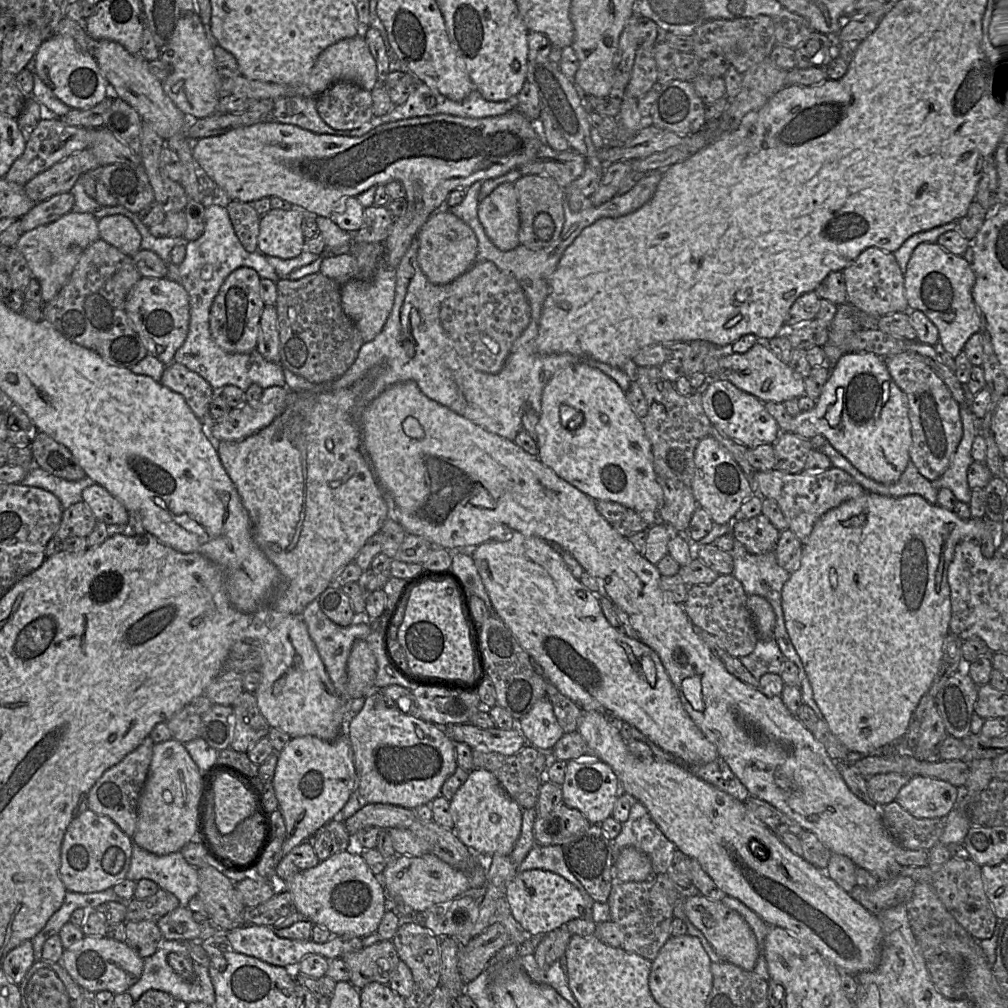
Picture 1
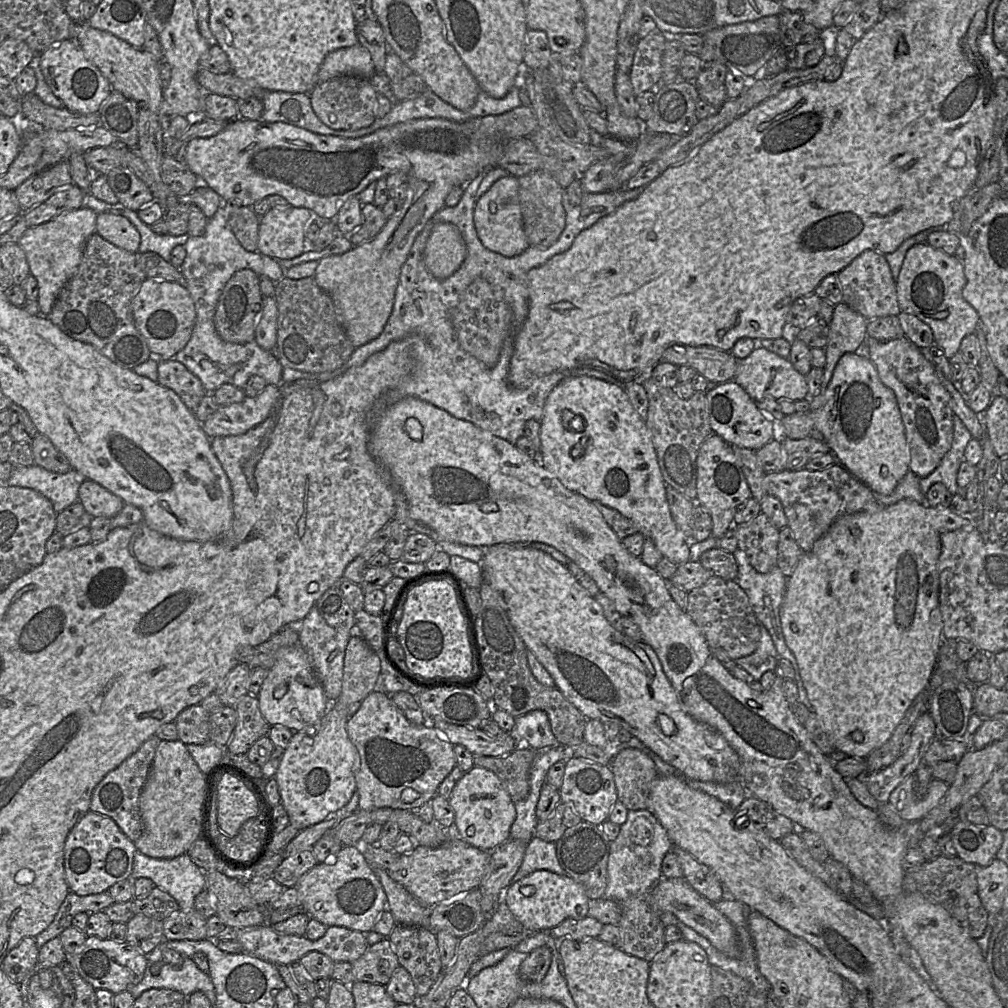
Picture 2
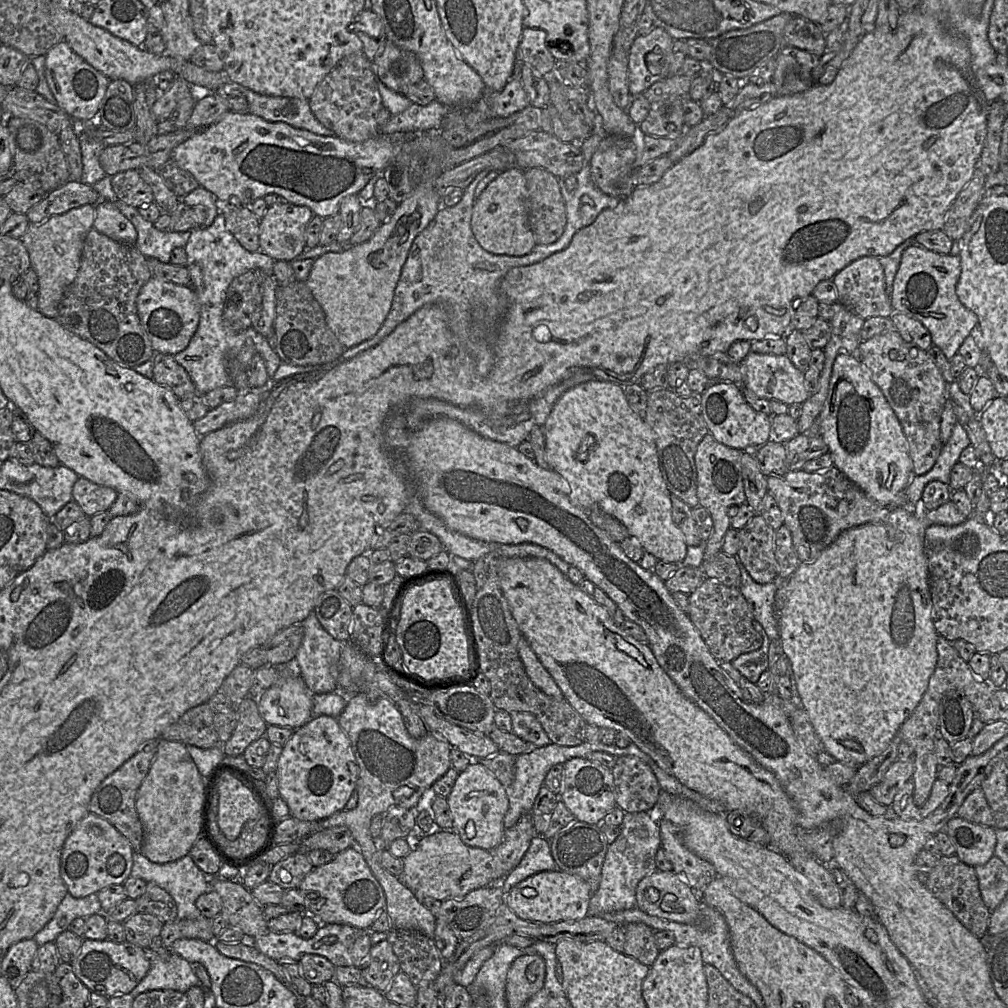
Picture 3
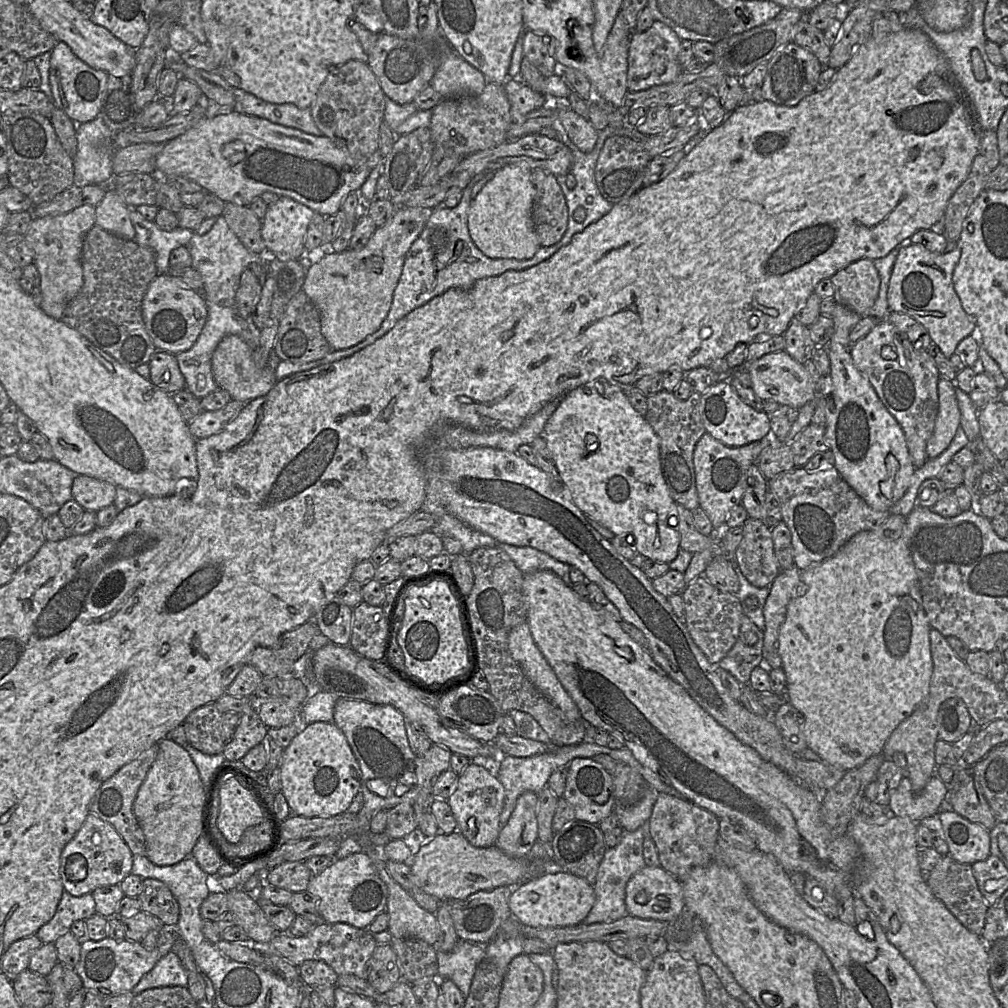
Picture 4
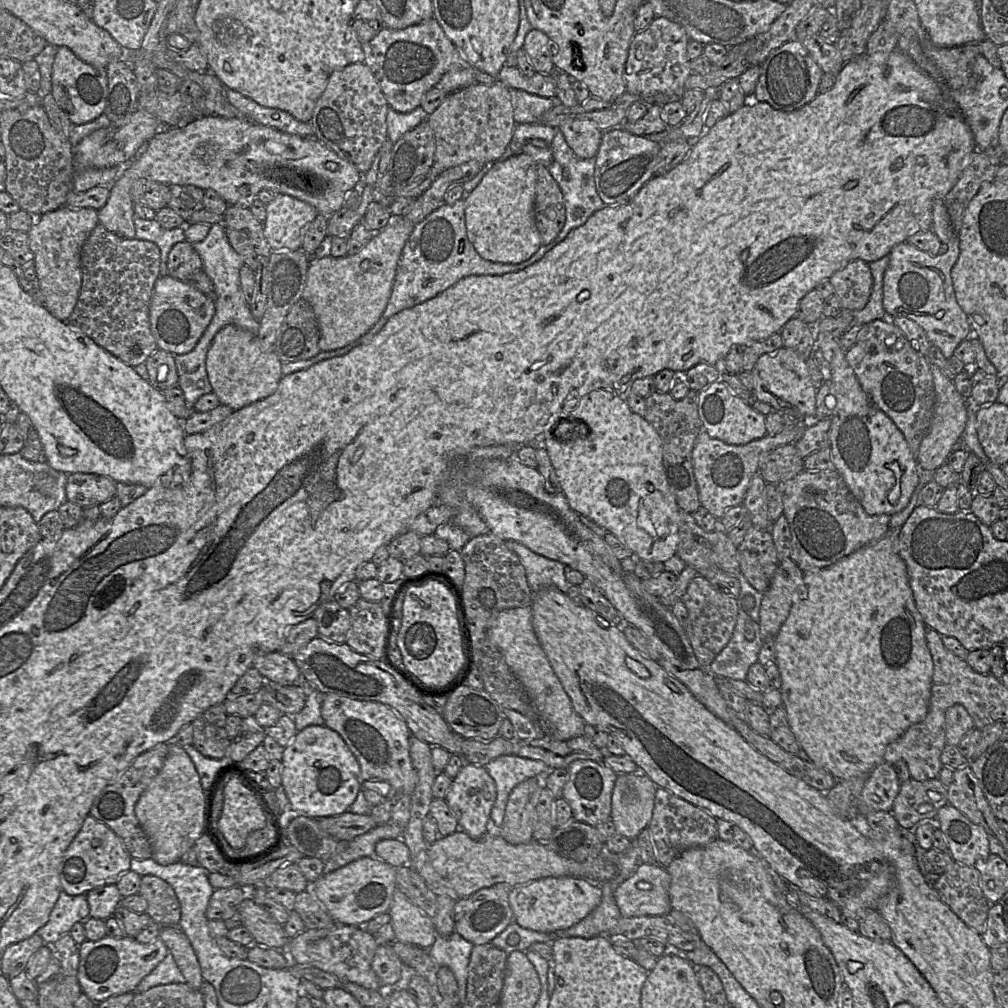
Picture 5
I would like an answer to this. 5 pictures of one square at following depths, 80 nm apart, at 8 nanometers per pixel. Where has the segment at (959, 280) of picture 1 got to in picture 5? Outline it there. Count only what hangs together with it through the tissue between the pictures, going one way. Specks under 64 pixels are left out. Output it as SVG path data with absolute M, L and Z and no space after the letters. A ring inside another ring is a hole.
M944 199L933 202L932 231L942 244L947 245L947 252L932 256L915 246L904 242L892 248L889 253L889 264L883 276L883 308L889 318L906 317L923 328L931 345L940 349L946 359L954 355L959 344L971 333L967 315L959 306L952 281L952 269L960 255L958 233L955 232Z

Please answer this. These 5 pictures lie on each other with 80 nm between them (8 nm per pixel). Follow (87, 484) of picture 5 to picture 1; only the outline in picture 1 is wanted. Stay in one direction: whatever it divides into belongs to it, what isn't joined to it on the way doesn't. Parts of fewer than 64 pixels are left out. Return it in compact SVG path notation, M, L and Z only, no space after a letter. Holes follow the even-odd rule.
M97 483L83 490L82 501L90 507L97 521L107 525L128 523L129 512L125 506Z

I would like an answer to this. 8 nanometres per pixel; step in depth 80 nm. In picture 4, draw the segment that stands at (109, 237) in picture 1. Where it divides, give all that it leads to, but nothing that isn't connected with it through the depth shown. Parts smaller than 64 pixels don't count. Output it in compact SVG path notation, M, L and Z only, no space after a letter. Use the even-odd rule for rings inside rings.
M115 189L106 191L96 208L96 225L123 239L134 240L136 230L130 219L130 207Z

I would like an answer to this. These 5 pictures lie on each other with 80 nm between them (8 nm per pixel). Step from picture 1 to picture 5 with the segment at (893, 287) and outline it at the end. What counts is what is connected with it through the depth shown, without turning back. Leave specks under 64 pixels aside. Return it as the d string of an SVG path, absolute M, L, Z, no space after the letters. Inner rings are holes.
M854 260L836 271L829 281L834 286L834 294L839 298L843 310L862 310L868 303L873 277L869 264Z

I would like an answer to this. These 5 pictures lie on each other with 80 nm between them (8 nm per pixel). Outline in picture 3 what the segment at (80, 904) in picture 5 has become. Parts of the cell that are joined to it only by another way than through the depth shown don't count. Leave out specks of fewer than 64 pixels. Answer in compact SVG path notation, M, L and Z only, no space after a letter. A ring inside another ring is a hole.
M69 892L59 904L53 918L33 937L41 946L54 942L57 936L68 930L71 922L78 918L87 918L102 911L98 895L92 893L83 898L75 898Z

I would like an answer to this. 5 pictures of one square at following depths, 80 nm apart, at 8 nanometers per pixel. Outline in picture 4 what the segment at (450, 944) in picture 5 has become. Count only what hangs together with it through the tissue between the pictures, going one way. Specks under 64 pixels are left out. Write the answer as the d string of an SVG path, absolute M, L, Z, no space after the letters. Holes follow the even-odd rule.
M459 939L450 952L437 951L437 979L453 981L467 998L476 967L485 959L485 945Z

